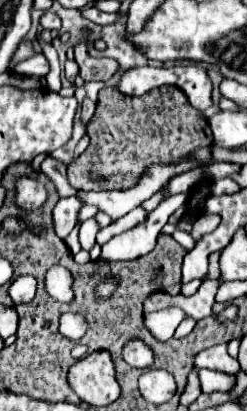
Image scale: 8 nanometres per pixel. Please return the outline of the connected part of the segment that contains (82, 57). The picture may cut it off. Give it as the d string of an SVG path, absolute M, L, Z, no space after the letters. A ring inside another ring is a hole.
M86 42L76 46L76 62L80 66L80 76L84 82L92 80L110 80L114 72L118 72L118 63L110 58L92 58L86 52Z

